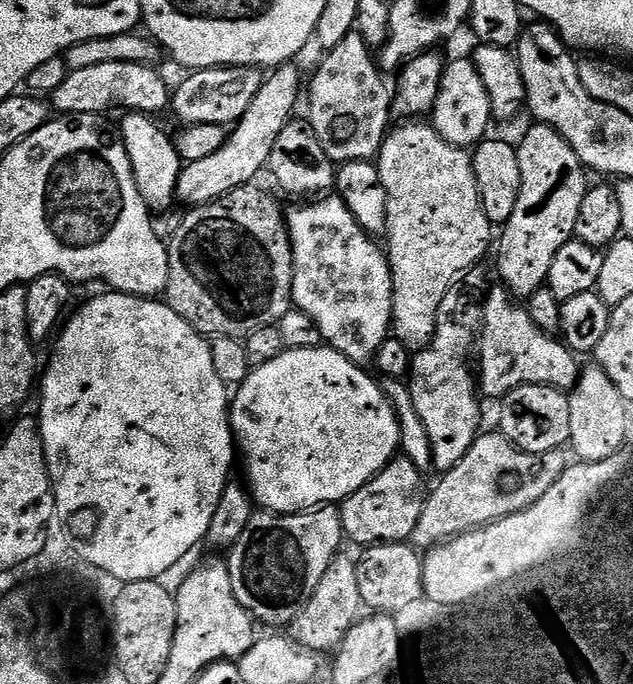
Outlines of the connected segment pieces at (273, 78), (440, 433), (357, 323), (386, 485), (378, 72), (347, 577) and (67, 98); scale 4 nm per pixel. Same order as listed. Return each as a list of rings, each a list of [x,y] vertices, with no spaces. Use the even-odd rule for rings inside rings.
[[[292,62],[281,65],[265,79],[250,104],[250,110],[246,110],[244,117],[236,121],[218,154],[210,154],[210,158],[202,158],[198,162],[187,162],[181,167],[176,188],[176,199],[181,205],[199,206],[221,200],[227,192],[253,183],[257,179],[255,176],[265,171],[274,142],[278,142],[278,134],[282,134],[284,127],[293,119],[292,111],[296,103],[302,100],[300,72],[296,66]]]
[[[450,290],[446,298],[442,298],[432,344],[415,353],[410,369],[414,408],[432,442],[432,463],[437,469],[440,467],[440,470],[454,467],[482,432],[478,380],[474,375],[473,365],[472,368],[468,365],[468,359],[471,356],[473,359],[474,356],[474,345],[477,343],[481,324],[481,305],[467,304],[460,300],[456,290]]]
[[[328,194],[311,202],[300,202],[297,208],[288,208],[286,223],[292,243],[292,303],[299,311],[310,314],[320,331],[320,339],[327,347],[338,350],[346,358],[361,366],[375,361],[380,347],[390,338],[394,286],[388,253],[375,244],[373,233],[367,232],[350,214],[346,202],[339,195]]]
[[[403,454],[397,455],[370,483],[362,486],[362,490],[358,490],[339,505],[338,511],[345,537],[360,544],[359,546],[411,541],[414,526],[418,526],[418,518],[422,518],[424,509],[424,478],[425,473],[410,458]]]
[[[352,31],[338,42],[338,46],[327,49],[323,53],[324,61],[320,64],[320,69],[316,72],[316,81],[312,84],[312,89],[307,89],[306,104],[308,100],[307,123],[312,132],[322,142],[322,150],[332,160],[332,163],[339,166],[358,162],[359,160],[375,161],[380,154],[380,148],[384,145],[384,138],[390,131],[388,119],[393,119],[392,98],[393,89],[384,79],[385,73],[382,71],[373,49],[369,48],[368,43],[362,38],[362,34]]]
[[[347,554],[336,557],[336,561],[326,570],[322,582],[318,582],[318,590],[314,590],[314,598],[298,614],[298,618],[290,625],[290,636],[297,644],[310,651],[323,654],[339,649],[343,639],[359,623],[366,612],[366,605],[362,598],[362,590],[358,586],[360,569],[355,559],[351,560]]]
[[[102,62],[98,66],[86,66],[86,70],[71,70],[62,86],[50,94],[50,104],[57,113],[65,116],[107,113],[107,108],[128,108],[129,113],[157,114],[170,108],[170,84],[156,73],[150,64],[134,62]]]

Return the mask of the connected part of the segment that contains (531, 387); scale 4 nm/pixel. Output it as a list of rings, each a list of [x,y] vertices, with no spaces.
[[[523,384],[503,397],[499,404],[498,430],[524,452],[544,456],[562,447],[568,439],[573,439],[572,406],[569,397],[561,389],[551,388],[548,384]]]

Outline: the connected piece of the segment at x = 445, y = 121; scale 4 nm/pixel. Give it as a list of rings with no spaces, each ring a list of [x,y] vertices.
[[[471,59],[456,60],[447,65],[440,79],[440,93],[430,113],[430,122],[446,142],[465,150],[471,149],[489,135],[488,123],[493,123],[492,103],[479,70]]]

